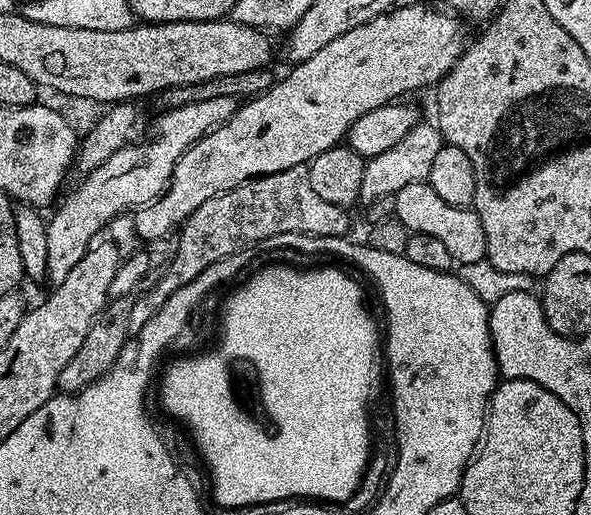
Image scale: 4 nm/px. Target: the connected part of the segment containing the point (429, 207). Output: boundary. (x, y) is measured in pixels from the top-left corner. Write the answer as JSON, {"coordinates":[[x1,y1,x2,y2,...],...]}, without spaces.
{"coordinates":[[426,181,408,183,395,193,394,199,394,220,404,225,408,234,424,233,435,236,449,250,452,262,459,265,477,263,486,258,485,227,481,225,481,219,474,208,462,209,453,207,453,203,445,203,445,199,441,199,441,195,437,195,437,191,433,191,433,187]]}

